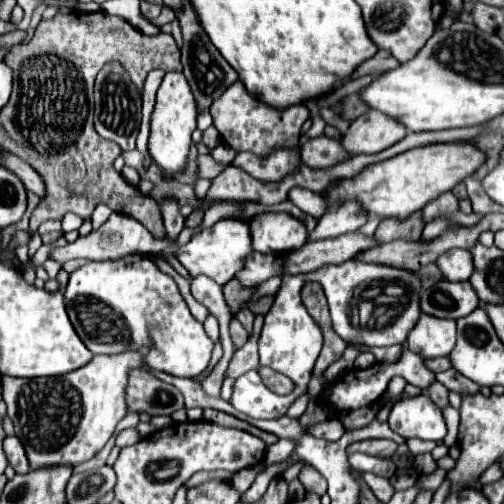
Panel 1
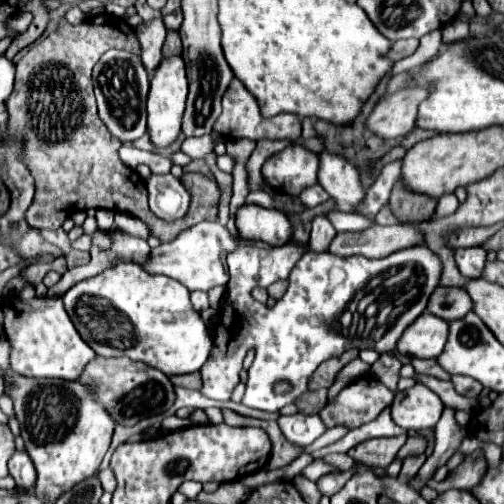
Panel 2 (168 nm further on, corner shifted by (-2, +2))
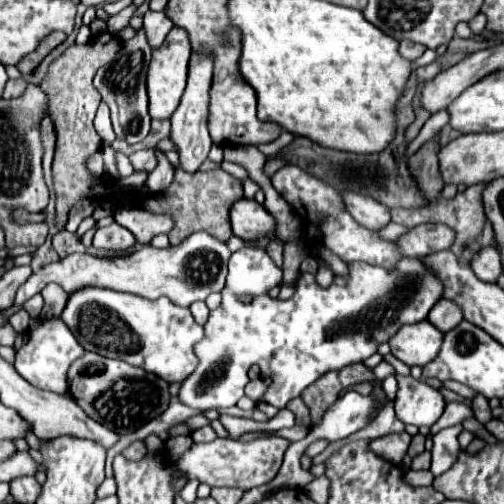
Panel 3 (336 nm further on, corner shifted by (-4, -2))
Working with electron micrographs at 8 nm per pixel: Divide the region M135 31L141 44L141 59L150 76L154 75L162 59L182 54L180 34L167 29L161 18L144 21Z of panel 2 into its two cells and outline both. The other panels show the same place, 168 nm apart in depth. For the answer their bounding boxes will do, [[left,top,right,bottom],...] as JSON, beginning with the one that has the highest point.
[[135,18,167,75],[161,29,183,59]]

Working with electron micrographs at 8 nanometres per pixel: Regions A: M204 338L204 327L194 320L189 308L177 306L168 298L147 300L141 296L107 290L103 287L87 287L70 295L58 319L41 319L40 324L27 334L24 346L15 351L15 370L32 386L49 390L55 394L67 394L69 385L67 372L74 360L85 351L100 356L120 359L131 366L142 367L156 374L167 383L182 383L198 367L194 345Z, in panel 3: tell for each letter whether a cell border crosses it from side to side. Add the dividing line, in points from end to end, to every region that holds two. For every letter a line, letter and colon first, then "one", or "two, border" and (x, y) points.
A: two, border (61, 318), (72, 335), (84, 351)

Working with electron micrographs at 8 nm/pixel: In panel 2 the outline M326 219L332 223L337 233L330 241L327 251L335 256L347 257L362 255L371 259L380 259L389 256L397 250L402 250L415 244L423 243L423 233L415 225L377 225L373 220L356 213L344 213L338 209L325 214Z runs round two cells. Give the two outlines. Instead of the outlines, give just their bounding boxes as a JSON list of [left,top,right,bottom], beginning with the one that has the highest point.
[[325,209,373,233],[327,223,423,259]]

